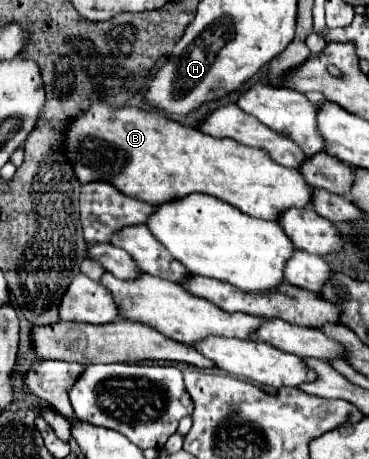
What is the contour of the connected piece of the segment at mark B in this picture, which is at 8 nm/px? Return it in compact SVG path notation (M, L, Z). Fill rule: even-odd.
M93 103L89 111L79 113L69 123L65 141L69 141L69 161L81 185L91 181L105 181L115 185L121 193L147 201L151 205L175 201L191 193L205 193L229 205L235 205L239 211L251 217L277 221L283 211L291 207L309 205L313 195L313 189L307 185L307 181L297 169L287 169L275 163L267 155L267 151L259 147L247 147L247 145L235 143L233 139L215 139L211 135L205 135L199 129L191 129L177 121L165 119L157 111L145 111L137 107L115 109L105 103Z

